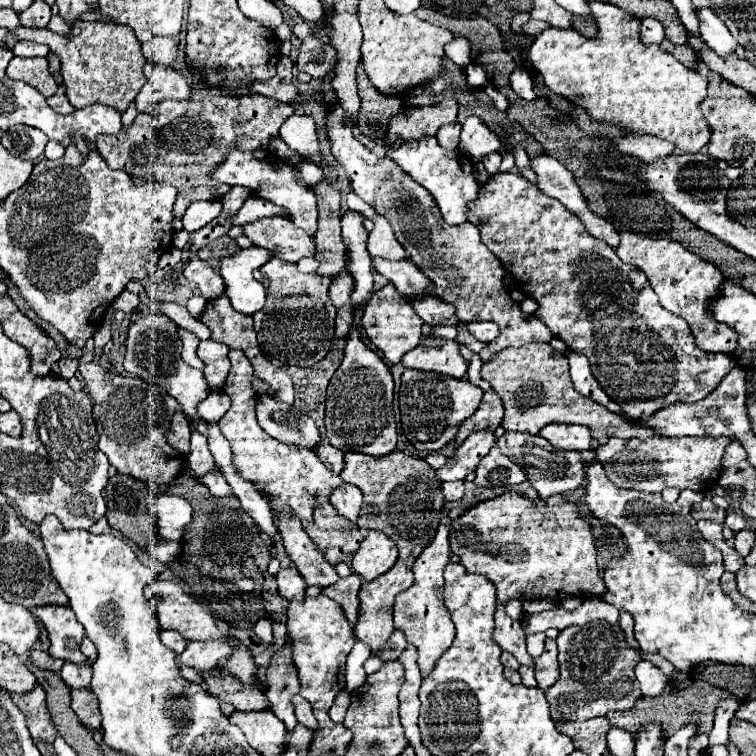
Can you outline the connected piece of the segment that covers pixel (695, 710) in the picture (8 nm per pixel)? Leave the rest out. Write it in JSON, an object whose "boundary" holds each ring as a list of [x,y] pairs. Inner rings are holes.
{"boundary":[[[670,681],[666,687],[664,687],[664,693],[658,695],[658,697],[640,697],[636,701],[636,705],[632,709],[626,709],[626,711],[612,711],[610,713],[610,723],[614,727],[622,727],[626,729],[628,733],[636,733],[636,729],[640,729],[640,725],[648,723],[648,721],[660,721],[664,723],[664,731],[666,731],[666,737],[670,737],[676,729],[680,729],[684,723],[700,723],[700,733],[710,733],[712,731],[712,719],[714,719],[714,709],[718,705],[720,699],[728,697],[730,693],[728,691],[720,691],[716,687],[712,687],[710,683],[706,681],[684,681],[684,683],[678,683],[678,681]]]}

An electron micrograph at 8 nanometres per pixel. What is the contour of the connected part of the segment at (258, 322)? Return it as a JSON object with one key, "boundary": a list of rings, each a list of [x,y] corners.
{"boundary":[[[278,257],[270,259],[262,269],[266,303],[254,313],[254,329],[266,359],[278,367],[312,367],[334,345],[336,307],[328,297],[328,283],[318,273],[300,273],[294,263]]]}

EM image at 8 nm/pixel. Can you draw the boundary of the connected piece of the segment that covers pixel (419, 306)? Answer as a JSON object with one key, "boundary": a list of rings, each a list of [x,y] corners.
{"boundary":[[[428,295],[424,299],[410,299],[410,303],[418,311],[422,321],[430,327],[434,327],[434,325],[460,325],[460,321],[456,317],[456,307],[434,297],[434,295]]]}

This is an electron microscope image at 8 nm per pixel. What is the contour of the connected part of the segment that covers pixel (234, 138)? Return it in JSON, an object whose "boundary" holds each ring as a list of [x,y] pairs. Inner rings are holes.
{"boundary":[[[198,85],[194,87],[194,93],[188,101],[162,101],[150,107],[146,113],[140,113],[130,127],[122,127],[118,135],[98,135],[98,151],[106,159],[106,163],[112,169],[122,169],[128,175],[146,179],[146,181],[166,181],[178,189],[176,209],[174,217],[182,219],[184,211],[190,203],[198,199],[220,199],[230,187],[220,183],[212,185],[212,179],[208,179],[208,171],[224,159],[224,151],[230,151],[232,147],[242,151],[254,151],[260,147],[268,147],[270,137],[278,135],[280,125],[294,113],[294,107],[288,103],[276,103],[274,99],[264,99],[262,95],[214,95],[208,87]]]}

